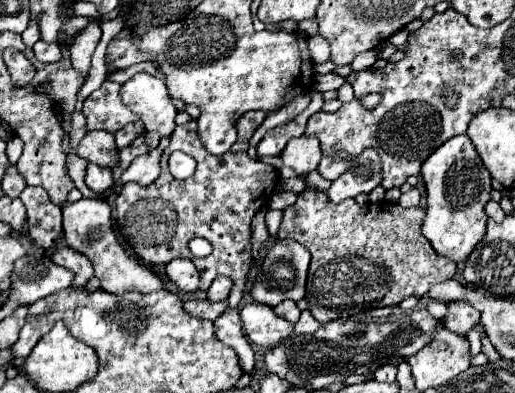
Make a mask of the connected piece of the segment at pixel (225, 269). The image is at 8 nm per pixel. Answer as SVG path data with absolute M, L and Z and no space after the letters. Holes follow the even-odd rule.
M251 110L239 118L239 138L231 146L229 152L221 156L209 154L199 136L197 136L197 122L191 120L189 124L177 126L171 134L169 146L163 150L161 156L161 174L159 178L143 188L135 182L129 182L123 186L121 194L117 196L117 224L121 234L125 236L125 242L133 248L137 258L141 258L143 264L149 266L165 266L169 260L175 258L187 258L195 262L195 256L189 250L189 240L195 236L207 238L213 244L213 252L205 258L197 258L197 270L201 274L201 290L207 290L211 282L217 276L227 276L233 280L225 312L215 320L215 334L221 342L231 346L241 362L241 368L245 374L249 374L255 366L253 348L249 346L247 338L241 330L239 320L239 302L245 290L247 272L251 266L251 218L255 212L269 204L275 182L279 182L279 172L275 176L275 168L271 164L251 160L247 156L249 138L257 130L257 126L263 122L267 112ZM173 150L181 150L185 154L193 154L197 158L197 170L193 176L185 180L177 180L167 170L167 158Z

